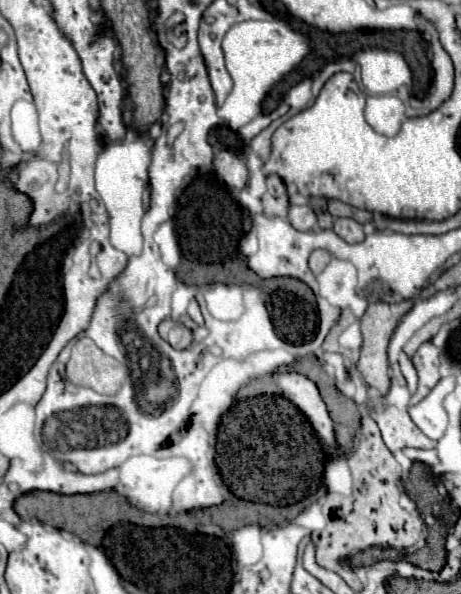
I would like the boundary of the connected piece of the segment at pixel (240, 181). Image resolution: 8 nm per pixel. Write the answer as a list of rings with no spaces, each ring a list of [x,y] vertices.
[[[223,149],[215,155],[213,159],[215,171],[217,175],[229,185],[229,187],[237,187],[243,189],[247,185],[247,177],[249,177],[249,169],[243,163],[243,159],[231,151],[231,149]]]

